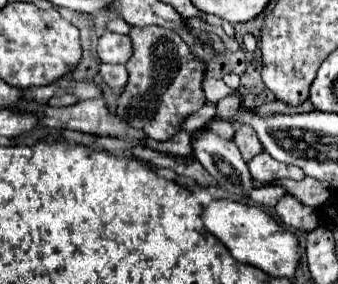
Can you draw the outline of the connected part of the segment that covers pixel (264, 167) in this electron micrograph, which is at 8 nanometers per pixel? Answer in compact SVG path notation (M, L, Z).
M260 152L248 166L250 166L250 174L254 174L254 180L258 180L262 184L270 184L270 182L282 180L282 178L290 178L290 180L306 178L306 174L302 170L298 170L298 166L282 164L274 158L270 158L270 154L266 154L266 152Z

